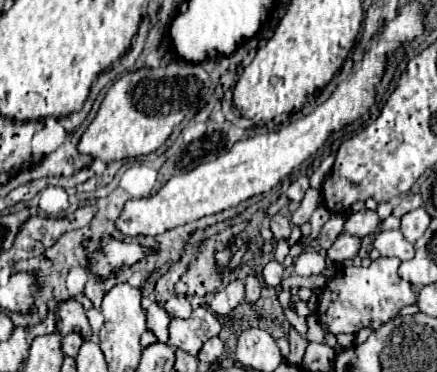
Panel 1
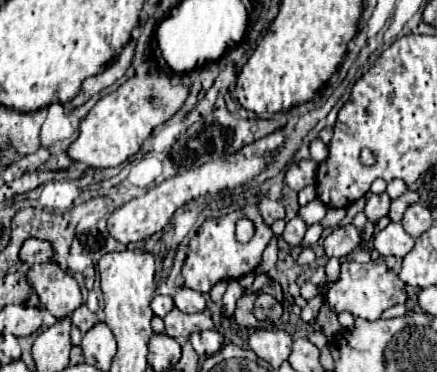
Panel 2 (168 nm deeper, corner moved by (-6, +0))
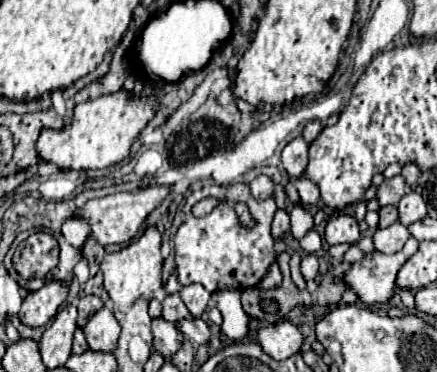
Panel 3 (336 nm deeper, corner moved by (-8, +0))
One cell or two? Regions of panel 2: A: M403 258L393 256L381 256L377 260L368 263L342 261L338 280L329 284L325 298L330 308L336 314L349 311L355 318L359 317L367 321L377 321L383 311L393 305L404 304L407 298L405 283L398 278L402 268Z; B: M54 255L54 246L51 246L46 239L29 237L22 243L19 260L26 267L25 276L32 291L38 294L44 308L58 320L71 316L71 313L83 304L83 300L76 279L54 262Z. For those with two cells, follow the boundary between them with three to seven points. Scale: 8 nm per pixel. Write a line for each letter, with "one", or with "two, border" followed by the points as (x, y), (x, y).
A: one
B: one

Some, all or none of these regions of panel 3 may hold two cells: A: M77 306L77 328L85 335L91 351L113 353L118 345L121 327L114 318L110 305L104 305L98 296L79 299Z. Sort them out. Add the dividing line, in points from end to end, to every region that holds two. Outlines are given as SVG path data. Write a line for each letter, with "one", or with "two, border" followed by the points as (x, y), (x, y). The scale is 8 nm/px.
A: two, border (104, 305), (91, 317), (81, 329)

